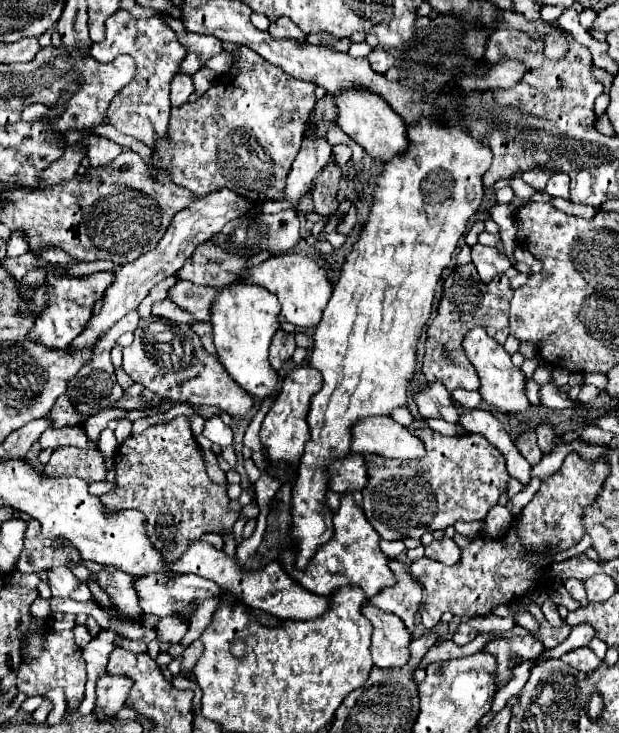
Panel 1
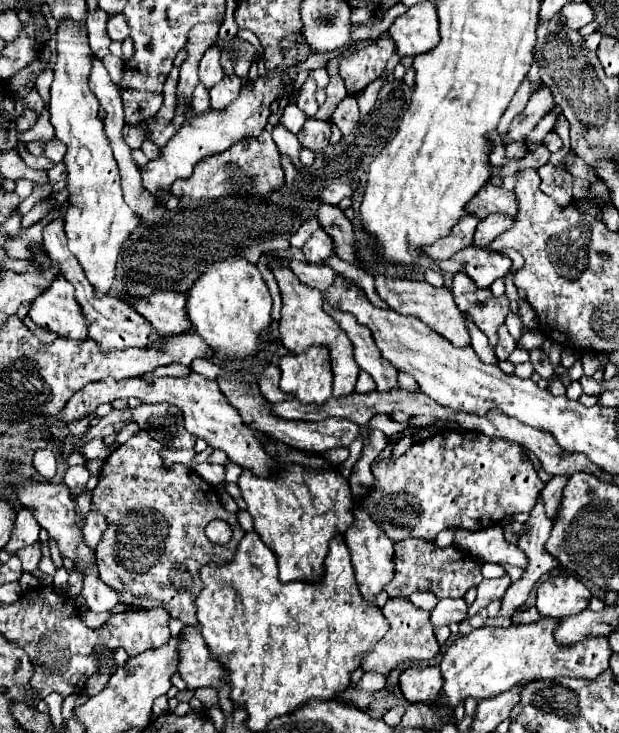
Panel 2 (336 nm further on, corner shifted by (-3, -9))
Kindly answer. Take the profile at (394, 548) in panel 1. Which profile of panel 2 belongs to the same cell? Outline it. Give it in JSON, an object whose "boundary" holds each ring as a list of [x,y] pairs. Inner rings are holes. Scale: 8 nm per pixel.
{"boundary":[[[404,539],[402,543],[394,545],[394,563],[396,563],[396,575],[394,579],[384,587],[384,591],[390,597],[410,597],[418,589],[428,589],[436,593],[438,599],[442,597],[464,597],[466,591],[472,585],[478,585],[484,577],[480,573],[480,563],[466,555],[466,551],[460,551],[450,545],[446,549],[434,547],[434,543],[424,539]]]}

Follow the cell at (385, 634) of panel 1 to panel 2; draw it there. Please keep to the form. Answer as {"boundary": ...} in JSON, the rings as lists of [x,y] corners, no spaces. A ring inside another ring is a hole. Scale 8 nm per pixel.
{"boundary":[[[412,665],[400,673],[402,695],[414,701],[434,701],[442,687],[440,669],[434,665]]]}

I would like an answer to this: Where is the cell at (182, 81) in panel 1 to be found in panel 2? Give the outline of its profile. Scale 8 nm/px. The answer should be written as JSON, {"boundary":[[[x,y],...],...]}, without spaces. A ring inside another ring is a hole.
{"boundary":[[[210,47],[202,61],[200,61],[200,83],[206,89],[212,89],[216,83],[220,83],[224,77],[224,69],[220,65],[220,51],[216,47]]]}

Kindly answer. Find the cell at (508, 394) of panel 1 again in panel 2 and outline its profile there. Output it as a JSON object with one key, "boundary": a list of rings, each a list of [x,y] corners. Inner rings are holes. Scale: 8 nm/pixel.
{"boundary":[[[376,277],[376,291],[378,295],[398,313],[402,315],[416,315],[430,327],[434,327],[440,335],[444,335],[454,347],[468,347],[470,345],[470,331],[466,325],[466,317],[460,313],[452,299],[452,291],[448,287],[432,287],[428,281],[412,281],[412,279],[398,279],[398,277]]]}

